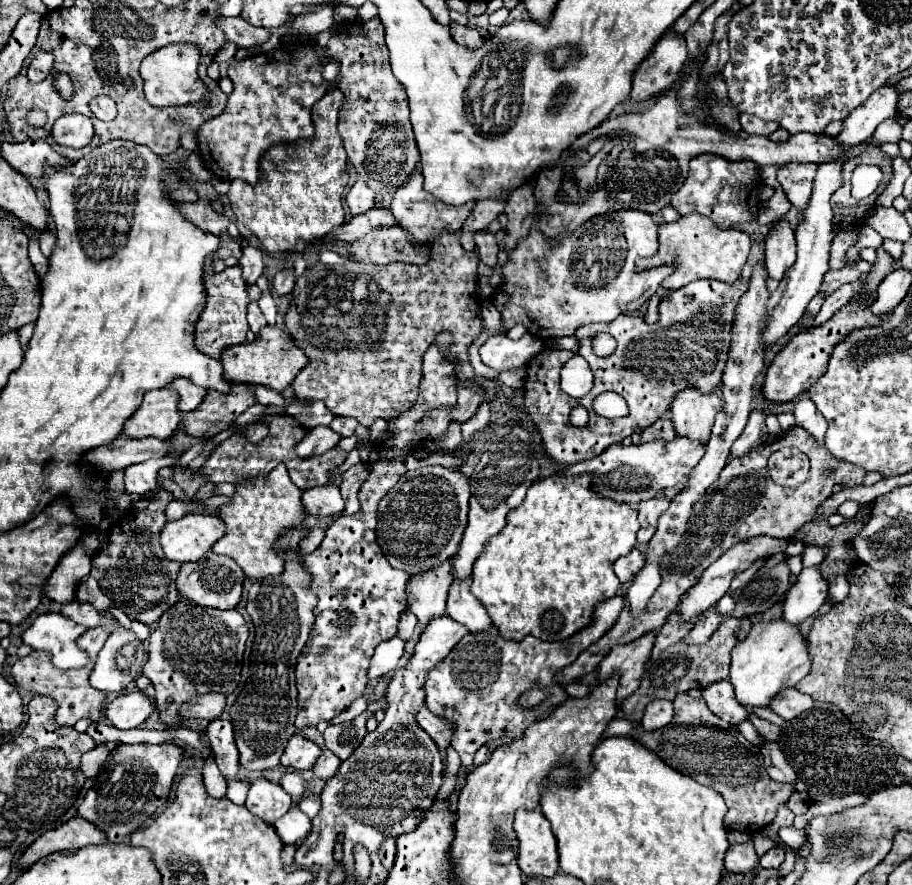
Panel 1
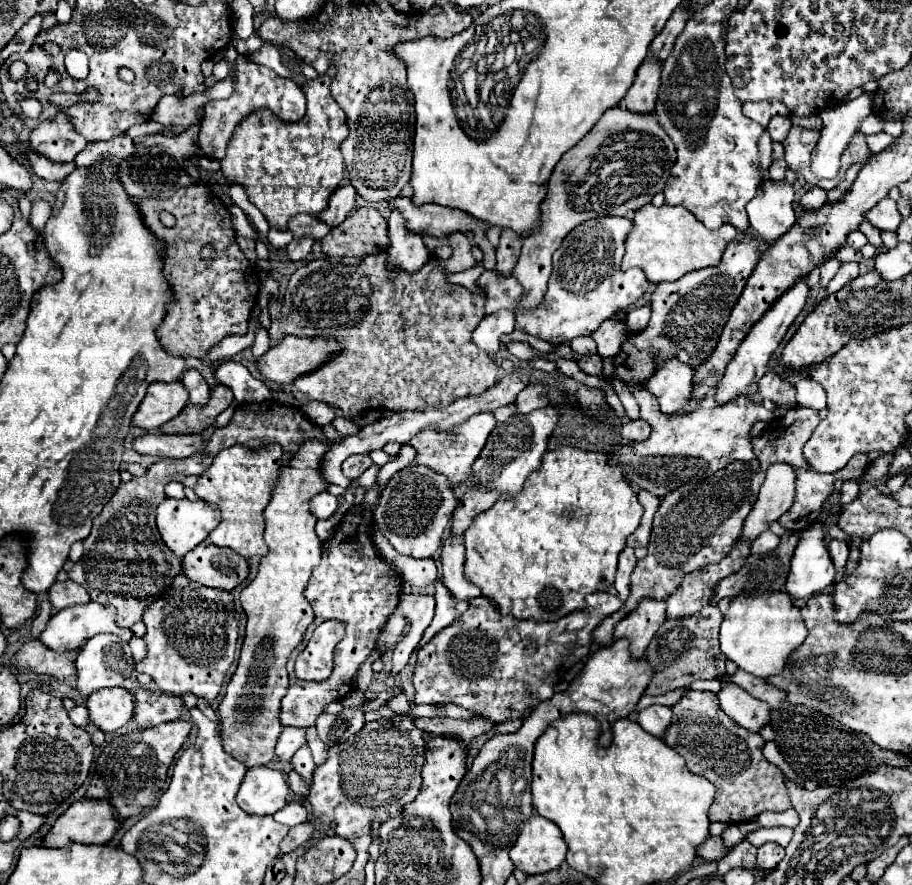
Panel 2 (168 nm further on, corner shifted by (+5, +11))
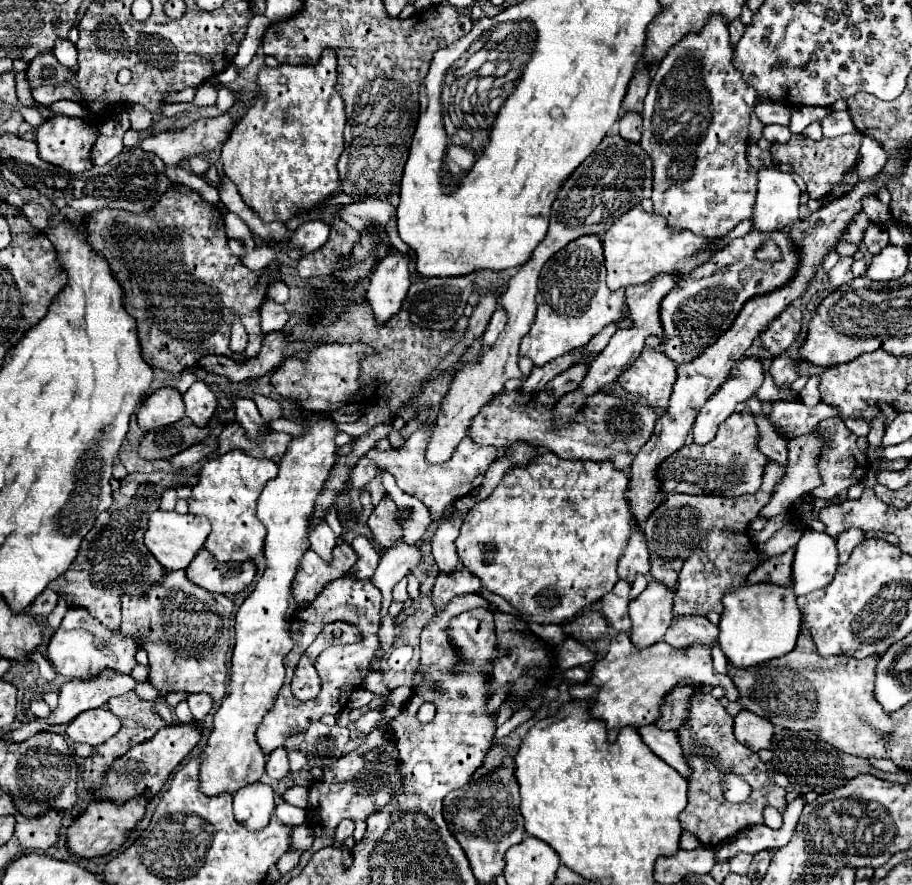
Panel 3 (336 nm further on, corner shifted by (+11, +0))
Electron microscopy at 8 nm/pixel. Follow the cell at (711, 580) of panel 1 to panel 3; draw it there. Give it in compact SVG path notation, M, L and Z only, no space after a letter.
M811 432L799 438L789 440L789 462L785 466L785 476L781 484L773 490L773 496L767 506L759 512L761 518L773 518L785 514L793 508L797 498L809 494L813 488L821 484L817 474L817 454L821 452L819 438Z

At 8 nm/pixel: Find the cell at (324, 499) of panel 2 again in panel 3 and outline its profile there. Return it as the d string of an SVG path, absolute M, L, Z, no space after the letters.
M321 520L321 524L317 524L317 528L311 528L309 544L311 544L311 550L315 550L321 558L331 560L331 550L335 548L335 534L327 526L325 520Z

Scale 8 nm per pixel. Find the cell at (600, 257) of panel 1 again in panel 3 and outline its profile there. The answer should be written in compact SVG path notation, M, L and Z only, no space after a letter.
M595 234L581 236L553 254L543 266L539 276L535 324L521 340L519 354L531 358L535 366L543 366L549 360L587 344L603 330L603 326L625 318L625 312L625 288L611 292L605 284L605 256L601 238Z

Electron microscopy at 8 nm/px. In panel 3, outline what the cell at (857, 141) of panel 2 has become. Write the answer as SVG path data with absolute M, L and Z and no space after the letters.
M793 134L789 142L785 144L773 144L769 148L773 160L779 160L779 164L789 164L793 166L793 172L799 174L805 184L807 184L807 194L811 200L817 200L831 192L833 184L837 184L851 166L857 164L859 158L859 146L861 146L861 134L845 134L839 138L823 138L819 142L803 136L803 134Z

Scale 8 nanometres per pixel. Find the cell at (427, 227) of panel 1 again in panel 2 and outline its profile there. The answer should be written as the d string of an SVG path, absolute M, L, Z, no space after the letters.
M391 211L387 233L389 233L389 247L385 251L387 269L415 273L429 261L429 251L425 249L421 237L405 229L405 221L399 215L399 211Z

